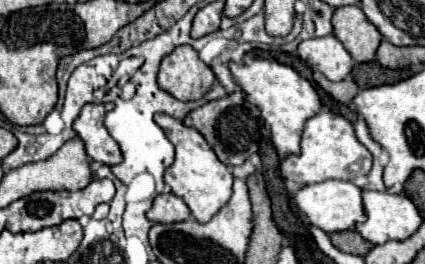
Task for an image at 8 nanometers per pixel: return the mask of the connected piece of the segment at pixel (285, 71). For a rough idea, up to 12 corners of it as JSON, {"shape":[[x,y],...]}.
{"shape":[[265,58],[231,64],[279,158],[299,154],[321,110],[311,82]]}

